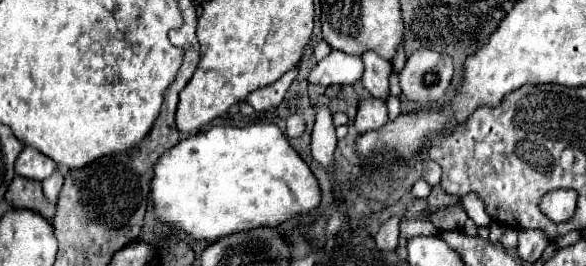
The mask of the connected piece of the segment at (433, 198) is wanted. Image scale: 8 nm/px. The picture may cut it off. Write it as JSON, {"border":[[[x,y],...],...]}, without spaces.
{"border":[[[435,185],[433,191],[431,191],[431,195],[427,197],[427,209],[429,209],[431,213],[433,213],[433,211],[439,211],[439,209],[443,209],[443,207],[451,207],[451,205],[455,205],[455,203],[459,203],[459,197],[453,197],[453,195],[445,193],[439,185]]]}

